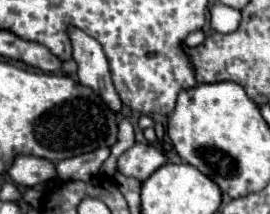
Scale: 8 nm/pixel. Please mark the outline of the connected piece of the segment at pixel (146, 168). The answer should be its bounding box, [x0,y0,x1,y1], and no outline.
[118,142,166,182]

